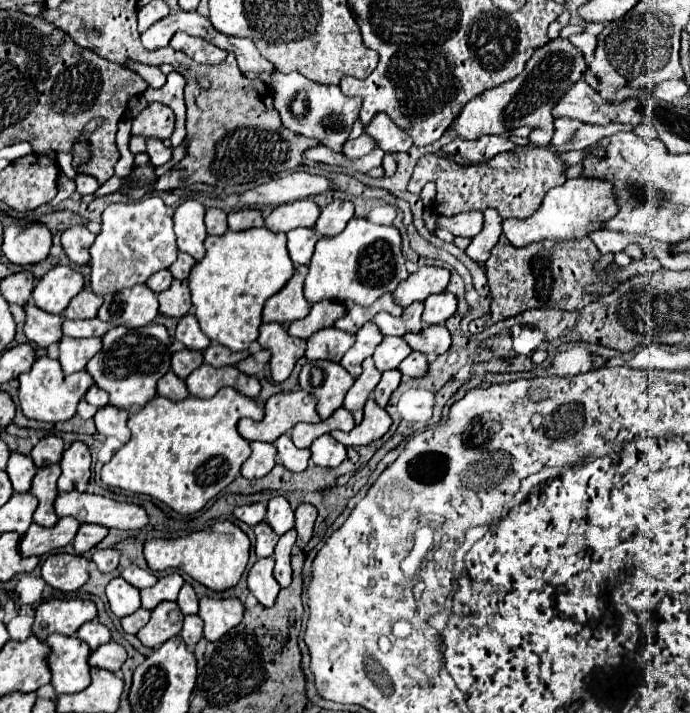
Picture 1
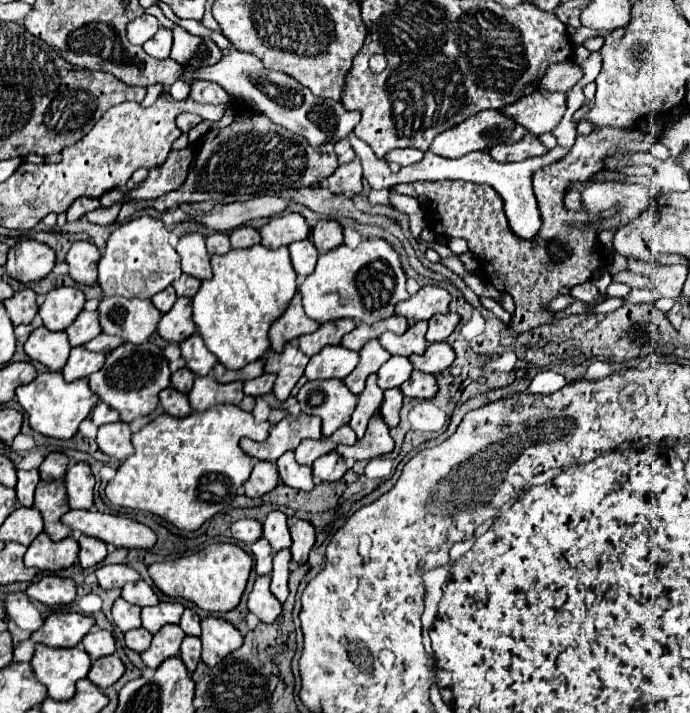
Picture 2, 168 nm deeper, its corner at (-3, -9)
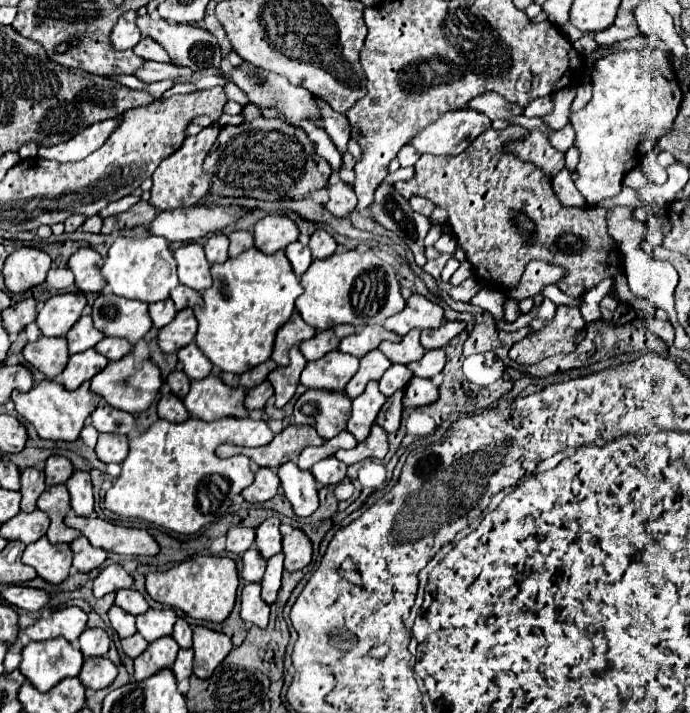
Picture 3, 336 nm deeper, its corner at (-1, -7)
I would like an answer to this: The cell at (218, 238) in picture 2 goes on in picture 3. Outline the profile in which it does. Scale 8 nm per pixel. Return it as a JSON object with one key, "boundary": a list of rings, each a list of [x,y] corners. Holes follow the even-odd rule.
{"boundary":[[[213,234],[207,244],[205,244],[205,256],[211,264],[221,264],[225,262],[227,256],[227,246],[229,246],[229,238],[225,234]]]}

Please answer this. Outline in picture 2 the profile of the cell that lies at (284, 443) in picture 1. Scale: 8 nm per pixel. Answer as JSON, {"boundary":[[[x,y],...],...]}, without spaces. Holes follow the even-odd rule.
{"boundary":[[[291,450],[279,458],[277,466],[279,466],[279,476],[281,476],[283,484],[287,484],[287,486],[291,486],[295,490],[305,490],[305,492],[313,490],[311,466],[297,464],[295,454]]]}

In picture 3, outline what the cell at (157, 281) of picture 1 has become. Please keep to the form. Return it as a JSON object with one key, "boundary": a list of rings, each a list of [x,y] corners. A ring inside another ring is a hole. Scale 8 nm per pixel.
{"boundary":[[[163,300],[163,302],[149,306],[149,316],[153,320],[153,328],[157,328],[157,330],[167,326],[175,318],[175,314],[177,314],[177,310],[173,306],[173,300]]]}

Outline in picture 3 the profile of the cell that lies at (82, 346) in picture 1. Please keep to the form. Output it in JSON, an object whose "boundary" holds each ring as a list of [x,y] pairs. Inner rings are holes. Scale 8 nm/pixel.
{"boundary":[[[85,350],[81,354],[73,354],[69,358],[67,368],[63,370],[61,378],[63,378],[63,386],[67,390],[77,390],[83,382],[91,380],[97,372],[101,372],[105,366],[109,364],[109,360],[105,356],[101,356],[99,352]]]}

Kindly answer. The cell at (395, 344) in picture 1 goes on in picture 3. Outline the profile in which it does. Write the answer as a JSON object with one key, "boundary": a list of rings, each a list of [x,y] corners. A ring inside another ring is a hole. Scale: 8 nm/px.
{"boundary":[[[395,364],[395,366],[391,366],[387,372],[385,372],[385,376],[379,380],[379,390],[381,390],[381,394],[383,396],[393,396],[397,390],[403,390],[405,386],[407,386],[407,382],[411,380],[411,372],[409,372],[409,368],[407,366],[399,366],[399,364]]]}

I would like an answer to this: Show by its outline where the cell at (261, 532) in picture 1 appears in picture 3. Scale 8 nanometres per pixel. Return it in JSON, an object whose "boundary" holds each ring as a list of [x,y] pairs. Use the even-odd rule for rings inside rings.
{"boundary":[[[251,546],[243,556],[243,566],[241,566],[241,578],[245,582],[259,582],[263,572],[265,572],[265,560],[261,558],[261,554],[255,550],[255,546]]]}

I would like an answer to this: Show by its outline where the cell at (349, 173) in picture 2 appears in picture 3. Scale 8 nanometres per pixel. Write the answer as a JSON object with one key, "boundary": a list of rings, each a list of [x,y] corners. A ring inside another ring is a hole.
{"boundary":[[[335,182],[329,184],[327,190],[329,190],[329,202],[325,204],[325,208],[337,218],[349,216],[357,204],[357,196],[353,196],[353,188],[345,182]]]}

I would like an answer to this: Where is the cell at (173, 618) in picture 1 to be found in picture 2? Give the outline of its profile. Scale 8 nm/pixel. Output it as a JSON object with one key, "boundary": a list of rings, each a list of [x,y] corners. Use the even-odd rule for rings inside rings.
{"boundary":[[[167,624],[167,626],[163,626],[153,636],[151,646],[141,654],[145,666],[157,668],[165,658],[177,656],[183,638],[185,638],[185,632],[179,628],[179,624]]]}

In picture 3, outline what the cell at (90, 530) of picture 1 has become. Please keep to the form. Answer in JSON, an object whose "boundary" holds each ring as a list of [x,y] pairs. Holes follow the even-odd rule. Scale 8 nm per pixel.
{"boundary":[[[85,536],[73,540],[71,550],[73,550],[73,568],[77,572],[91,572],[93,568],[99,568],[107,560],[107,552],[93,548],[89,540],[85,540]]]}

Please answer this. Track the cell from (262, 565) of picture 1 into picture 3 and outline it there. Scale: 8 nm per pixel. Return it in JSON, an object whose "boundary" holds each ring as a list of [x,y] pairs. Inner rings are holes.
{"boundary":[[[245,584],[241,590],[241,618],[249,624],[265,628],[269,622],[269,606],[261,600],[261,586]]]}

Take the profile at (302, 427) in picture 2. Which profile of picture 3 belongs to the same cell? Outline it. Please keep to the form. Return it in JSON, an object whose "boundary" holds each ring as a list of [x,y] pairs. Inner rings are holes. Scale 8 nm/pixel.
{"boundary":[[[291,424],[281,434],[277,434],[273,438],[273,442],[267,446],[245,448],[245,446],[235,446],[235,444],[221,444],[215,450],[215,454],[219,458],[243,454],[243,456],[251,458],[251,462],[255,462],[261,468],[279,468],[281,464],[295,460],[303,452],[303,448],[321,446],[321,444],[323,444],[323,438],[315,432],[315,428]]]}

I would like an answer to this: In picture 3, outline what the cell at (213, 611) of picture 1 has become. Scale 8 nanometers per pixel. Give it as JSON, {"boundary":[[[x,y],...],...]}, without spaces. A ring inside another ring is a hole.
{"boundary":[[[193,628],[193,674],[209,678],[213,670],[231,652],[231,638],[209,628]]]}

